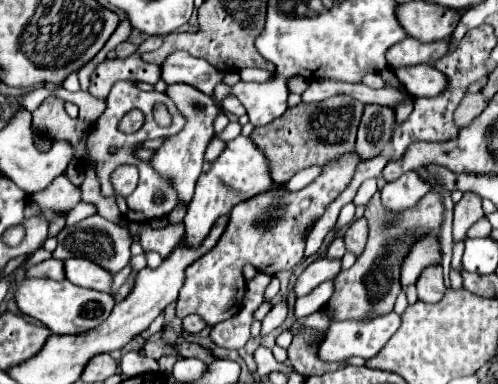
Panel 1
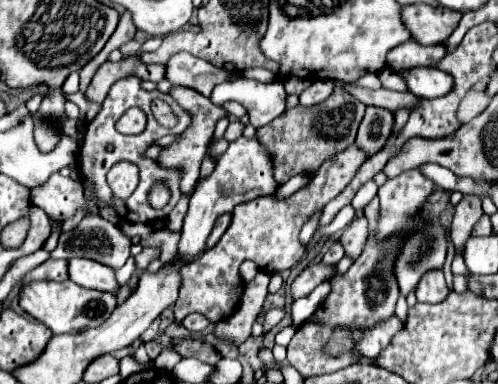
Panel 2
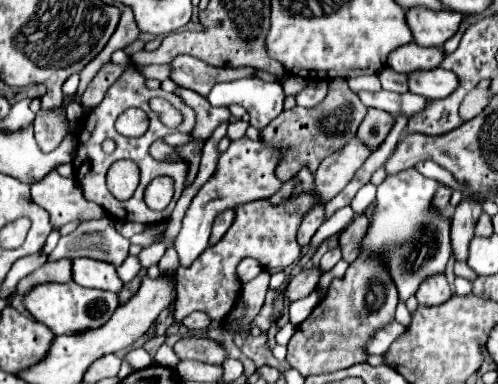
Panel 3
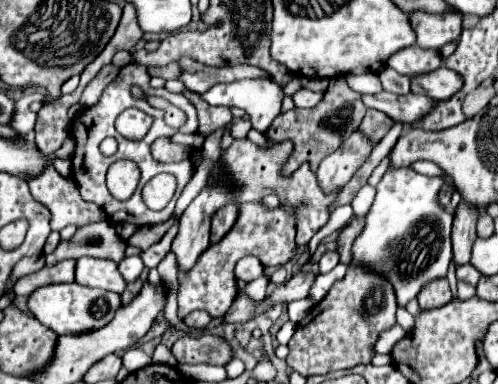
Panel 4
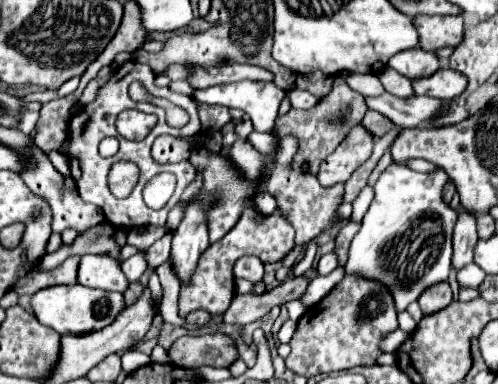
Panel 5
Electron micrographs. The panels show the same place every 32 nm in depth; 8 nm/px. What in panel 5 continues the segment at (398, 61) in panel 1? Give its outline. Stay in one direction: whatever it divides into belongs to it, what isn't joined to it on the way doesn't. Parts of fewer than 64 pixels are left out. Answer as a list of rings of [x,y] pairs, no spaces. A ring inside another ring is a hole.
[[[418,46],[394,54],[388,60],[388,66],[394,68],[396,72],[400,72],[402,76],[408,76],[410,80],[430,76],[430,74],[434,74],[440,68],[438,56],[434,52],[424,52]]]

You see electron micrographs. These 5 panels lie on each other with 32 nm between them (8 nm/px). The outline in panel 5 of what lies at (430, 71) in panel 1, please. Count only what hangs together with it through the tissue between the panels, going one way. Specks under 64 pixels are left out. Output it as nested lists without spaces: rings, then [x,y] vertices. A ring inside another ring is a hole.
[[[436,70],[432,76],[412,80],[412,88],[414,88],[414,94],[448,102],[454,96],[464,92],[466,80],[456,70]]]

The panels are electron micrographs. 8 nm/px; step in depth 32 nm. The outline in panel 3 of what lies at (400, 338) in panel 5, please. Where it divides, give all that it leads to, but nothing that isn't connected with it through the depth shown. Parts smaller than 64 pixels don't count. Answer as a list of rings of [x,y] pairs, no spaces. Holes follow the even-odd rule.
[[[392,320],[390,324],[386,324],[384,328],[378,328],[378,330],[374,332],[374,336],[366,342],[364,352],[366,352],[368,356],[384,354],[384,352],[390,348],[392,340],[396,340],[396,336],[400,336],[400,332],[404,332],[404,326],[402,326],[400,322],[396,322],[396,320]]]

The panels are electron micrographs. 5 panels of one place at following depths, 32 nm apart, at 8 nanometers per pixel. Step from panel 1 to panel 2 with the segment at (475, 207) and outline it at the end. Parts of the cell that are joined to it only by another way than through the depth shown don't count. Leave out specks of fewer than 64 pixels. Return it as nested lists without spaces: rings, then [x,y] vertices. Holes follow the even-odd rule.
[[[466,194],[456,206],[454,206],[454,220],[452,220],[452,242],[456,248],[464,250],[466,240],[470,238],[472,226],[482,216],[482,202],[480,196]]]

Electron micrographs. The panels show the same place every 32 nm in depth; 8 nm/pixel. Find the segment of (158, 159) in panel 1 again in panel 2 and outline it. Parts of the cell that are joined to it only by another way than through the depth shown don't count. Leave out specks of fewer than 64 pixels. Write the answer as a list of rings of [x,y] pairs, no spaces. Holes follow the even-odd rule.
[[[172,86],[170,96],[180,104],[180,108],[184,108],[192,116],[192,124],[172,144],[162,148],[160,156],[156,158],[156,164],[160,164],[160,168],[166,168],[166,170],[178,170],[178,174],[180,174],[180,192],[182,192],[182,196],[190,198],[194,188],[196,188],[196,182],[200,178],[200,164],[202,164],[202,160],[206,156],[206,148],[208,148],[208,144],[214,136],[216,120],[226,116],[226,110],[222,106],[212,104],[210,98],[206,98],[200,92],[196,92],[192,88],[186,88],[186,86]]]

